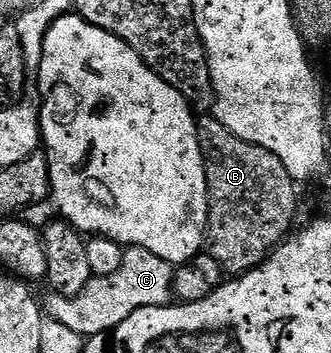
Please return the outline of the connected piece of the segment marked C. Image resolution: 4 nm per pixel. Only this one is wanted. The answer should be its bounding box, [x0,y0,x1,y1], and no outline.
[47,247,175,337]

